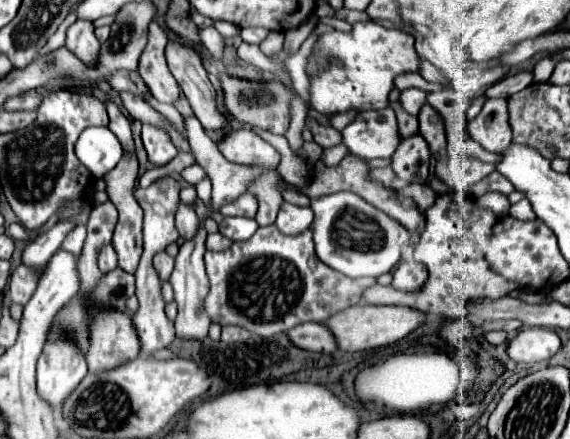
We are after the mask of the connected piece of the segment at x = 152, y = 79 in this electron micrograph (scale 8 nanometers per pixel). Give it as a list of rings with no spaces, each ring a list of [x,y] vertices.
[[[152,21],[148,45],[140,57],[138,73],[144,77],[148,87],[152,87],[150,91],[154,99],[162,103],[174,103],[180,97],[180,87],[166,65],[166,57],[164,57],[166,43],[168,43],[166,31],[156,21]]]

